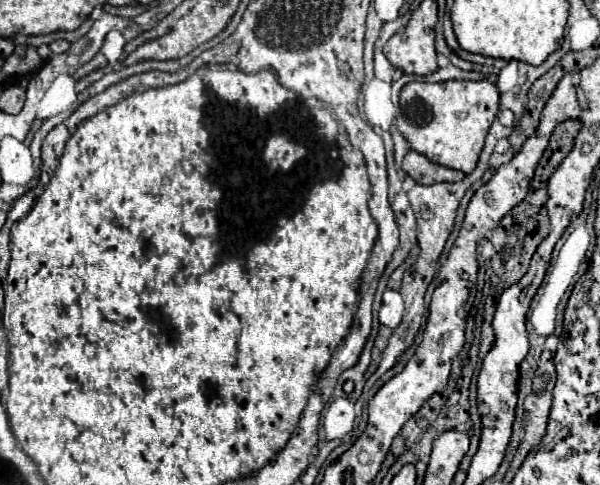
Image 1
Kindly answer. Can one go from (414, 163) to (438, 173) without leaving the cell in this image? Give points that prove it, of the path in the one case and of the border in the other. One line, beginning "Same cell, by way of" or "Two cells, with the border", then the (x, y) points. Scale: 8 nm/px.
Same cell, by way of (426, 170)

